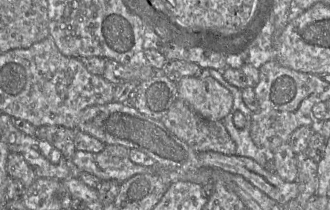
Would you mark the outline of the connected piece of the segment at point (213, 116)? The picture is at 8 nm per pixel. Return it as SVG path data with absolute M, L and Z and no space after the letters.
M211 76L183 77L178 82L178 98L201 117L211 121L222 121L233 106L230 91Z

